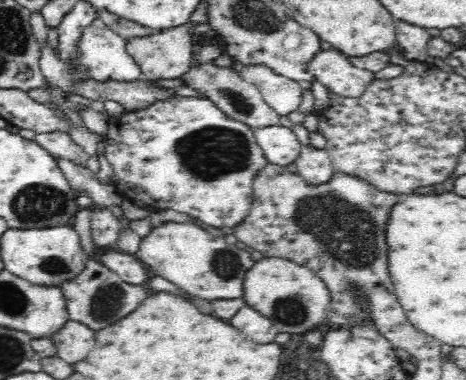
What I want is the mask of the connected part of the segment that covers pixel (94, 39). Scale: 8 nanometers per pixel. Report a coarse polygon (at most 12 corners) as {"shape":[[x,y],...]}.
{"shape":[[98,16],[80,36],[78,63],[98,81],[142,78],[127,41]]}

